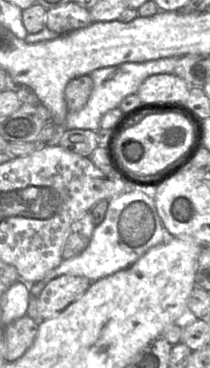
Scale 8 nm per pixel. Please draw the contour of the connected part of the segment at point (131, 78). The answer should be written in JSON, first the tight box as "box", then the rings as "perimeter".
{"box":[63,57,179,130],"perimeter":[[[179,57],[161,58],[144,62],[125,62],[120,65],[94,70],[89,75],[93,80],[93,91],[86,105],[79,111],[67,113],[63,123],[66,130],[100,130],[100,122],[104,114],[118,108],[126,97],[136,94],[141,84],[150,76],[157,74],[174,74]]]}

